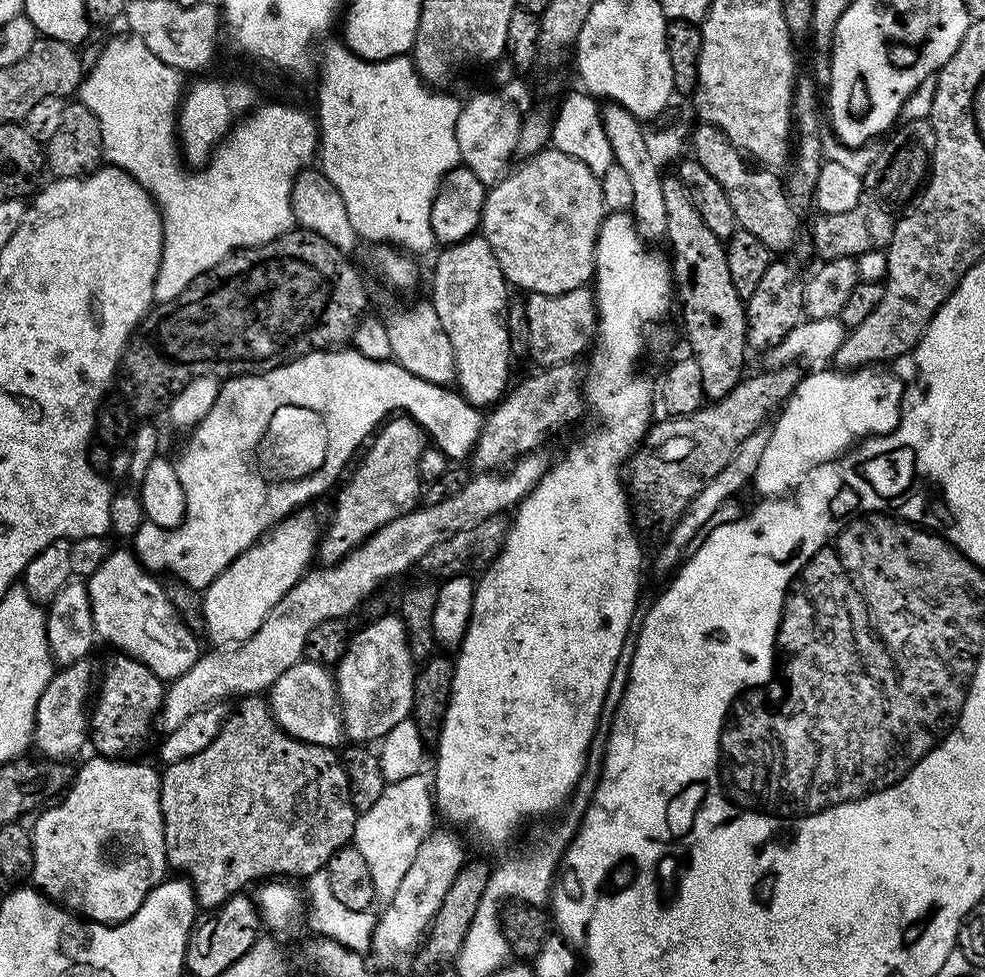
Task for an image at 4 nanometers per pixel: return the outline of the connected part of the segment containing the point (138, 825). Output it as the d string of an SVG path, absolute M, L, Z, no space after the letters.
M99 754L93 757L81 766L77 776L75 773L59 801L61 804L57 808L45 807L35 817L36 825L30 828L33 844L30 880L49 900L79 914L85 921L114 925L130 919L142 906L146 894L169 871L160 809L161 773L148 764L120 764L124 762Z

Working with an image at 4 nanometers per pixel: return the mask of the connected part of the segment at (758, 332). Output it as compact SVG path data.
M773 259L772 265L766 270L765 276L758 281L758 287L754 290L754 294L750 294L750 298L744 305L744 313L746 314L746 338L748 339L747 347L749 349L757 348L760 354L767 353L769 348L778 346L778 342L782 342L782 338L786 338L786 334L790 334L790 330L794 330L805 319L804 310L804 282L805 277L800 276L800 272L792 264L787 264L787 259Z

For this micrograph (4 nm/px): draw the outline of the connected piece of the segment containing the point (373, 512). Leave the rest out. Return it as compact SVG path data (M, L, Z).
M408 414L393 415L375 433L367 445L368 453L366 448L359 457L360 465L359 460L355 465L356 473L347 477L348 485L335 493L336 509L318 541L318 556L324 559L321 561L325 565L337 564L347 552L352 552L363 540L370 539L379 528L386 526L386 522L402 518L402 514L421 503L422 481L418 474L418 458L422 458L425 447L424 429Z

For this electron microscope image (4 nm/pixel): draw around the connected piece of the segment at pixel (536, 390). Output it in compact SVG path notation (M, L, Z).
M575 363L555 364L536 370L520 385L513 387L484 416L484 425L476 447L472 449L470 464L476 470L500 470L541 447L547 432L556 432L572 424L584 408L582 401L582 372Z

